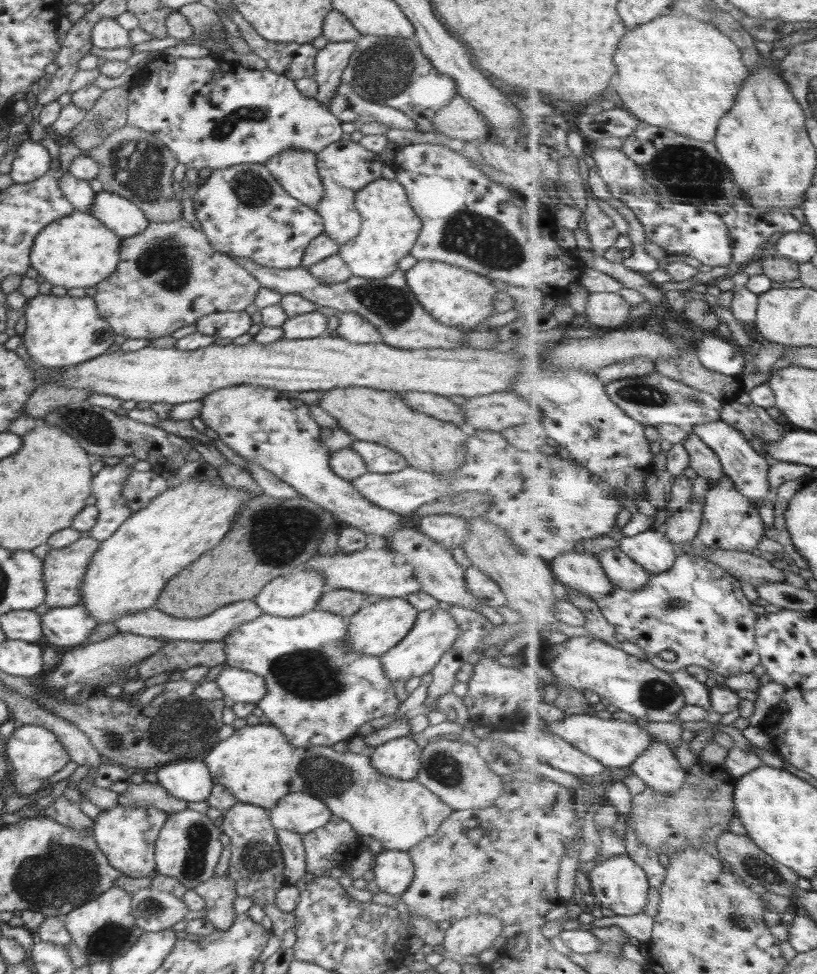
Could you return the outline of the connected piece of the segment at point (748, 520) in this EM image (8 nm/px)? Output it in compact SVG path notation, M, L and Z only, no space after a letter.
M724 474L720 484L714 484L707 496L706 513L702 530L698 533L696 540L724 550L756 551L766 536L766 524L760 516L759 508L754 505L738 488L734 480Z

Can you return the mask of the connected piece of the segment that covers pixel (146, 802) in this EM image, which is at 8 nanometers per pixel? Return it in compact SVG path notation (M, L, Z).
M144 781L140 784L131 783L124 792L118 793L118 804L130 807L156 807L169 815L188 809L188 801L172 796L160 783L149 783Z

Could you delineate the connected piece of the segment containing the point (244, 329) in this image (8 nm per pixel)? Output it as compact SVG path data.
M246 311L217 312L200 317L196 322L196 330L212 338L230 338L247 334L253 322Z

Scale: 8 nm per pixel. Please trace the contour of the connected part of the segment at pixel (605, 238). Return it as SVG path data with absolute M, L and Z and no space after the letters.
M590 196L585 212L587 233L592 245L591 254L596 257L607 257L608 250L614 247L621 235L614 220L600 207L602 204L598 198Z

